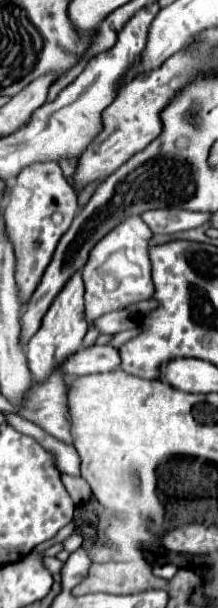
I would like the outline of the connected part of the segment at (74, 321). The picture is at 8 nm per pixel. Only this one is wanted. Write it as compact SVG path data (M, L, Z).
M78 270L64 284L64 290L60 290L60 294L56 296L56 302L52 302L52 306L44 314L40 330L30 338L30 342L26 346L28 368L34 374L34 378L38 382L42 382L52 372L56 372L56 368L70 354L80 350L80 344L82 344L82 338L84 338L86 332L88 332L88 322L86 322L86 316L84 316L84 280L82 280L82 272Z

